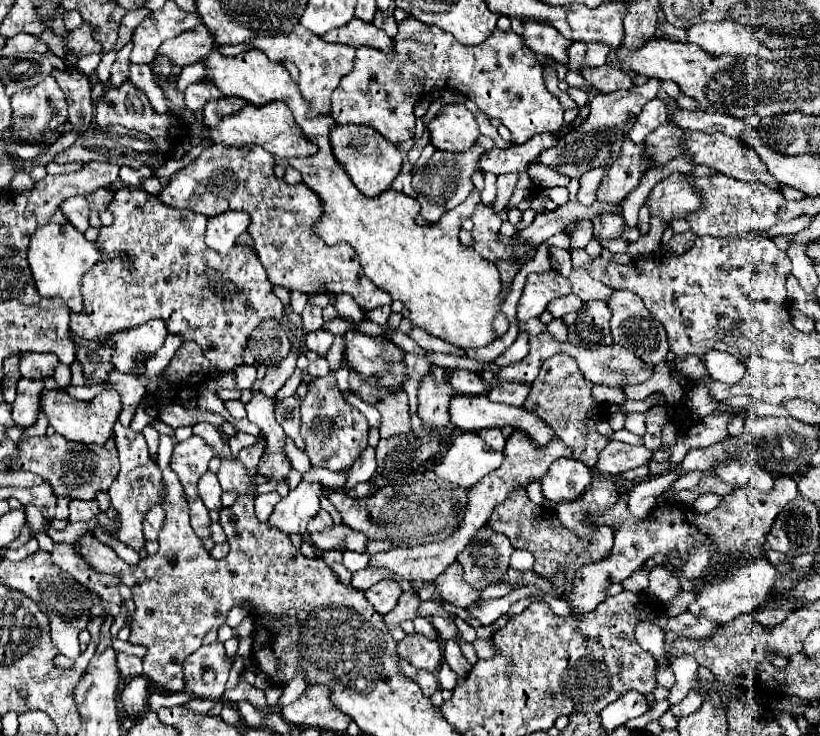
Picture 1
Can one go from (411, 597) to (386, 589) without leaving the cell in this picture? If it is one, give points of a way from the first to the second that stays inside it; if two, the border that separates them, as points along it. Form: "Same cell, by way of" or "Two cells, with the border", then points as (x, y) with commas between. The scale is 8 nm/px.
Two cells, with the border (383, 616), (397, 607), (399, 598), (403, 595), (403, 592)

